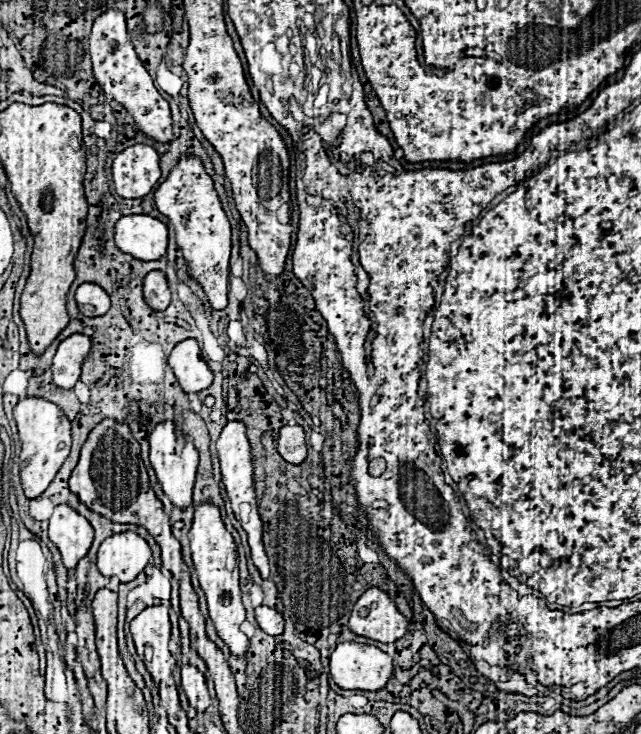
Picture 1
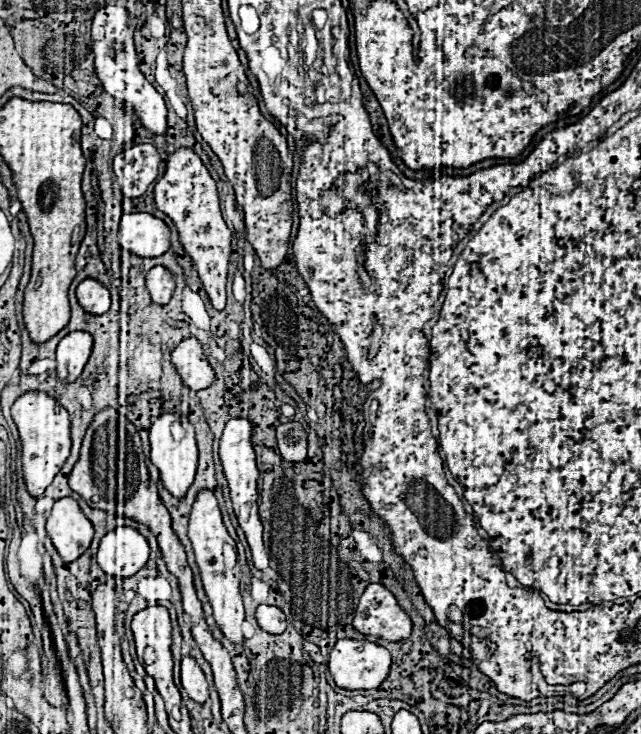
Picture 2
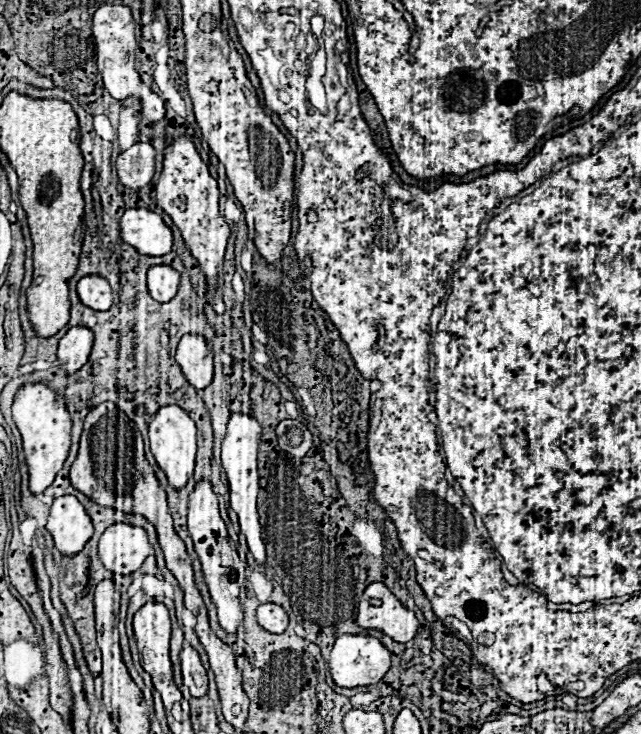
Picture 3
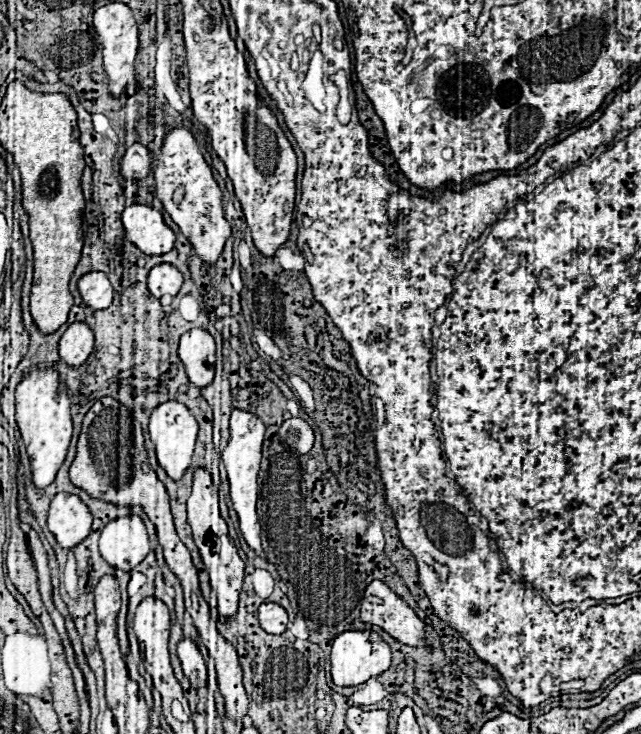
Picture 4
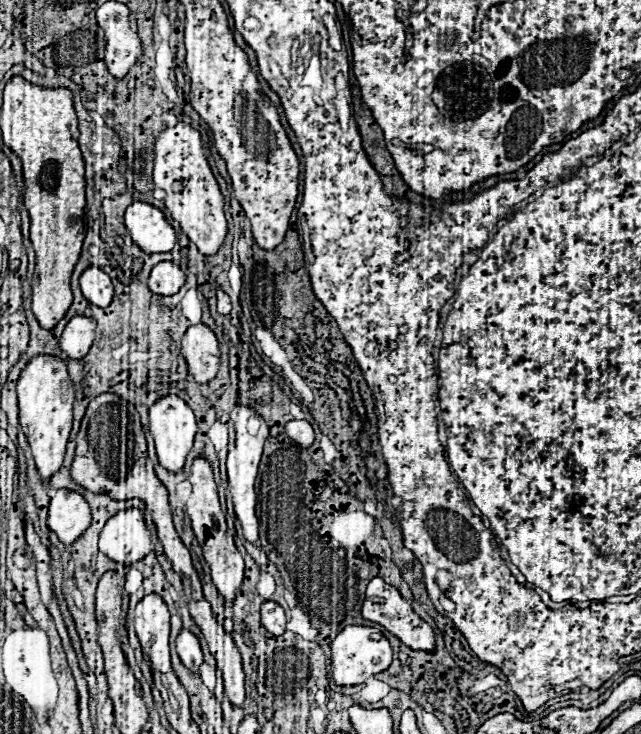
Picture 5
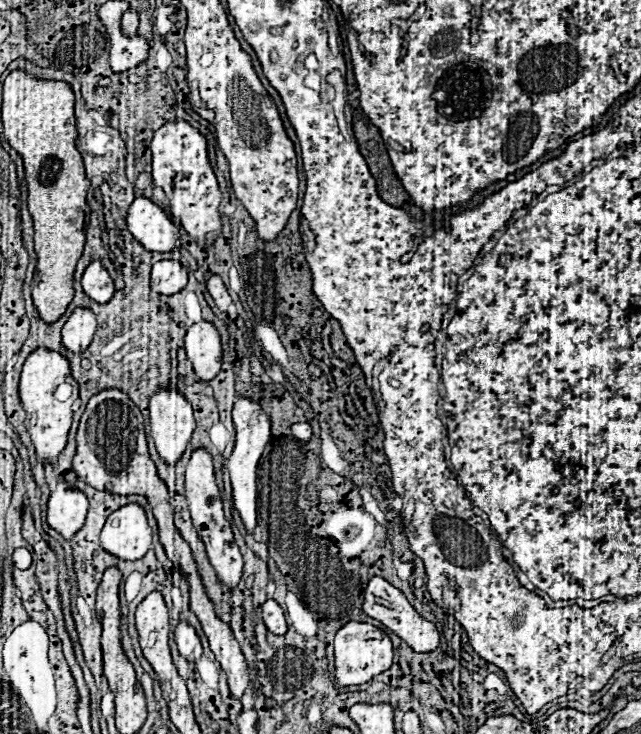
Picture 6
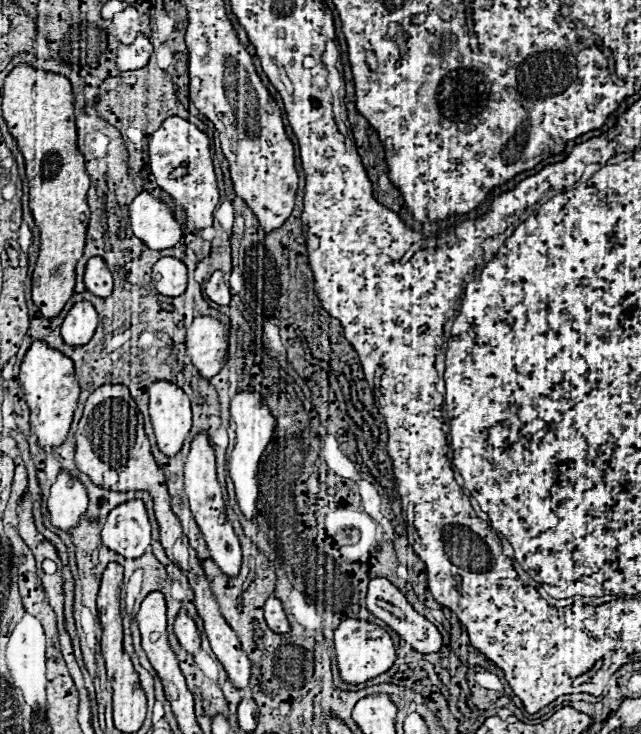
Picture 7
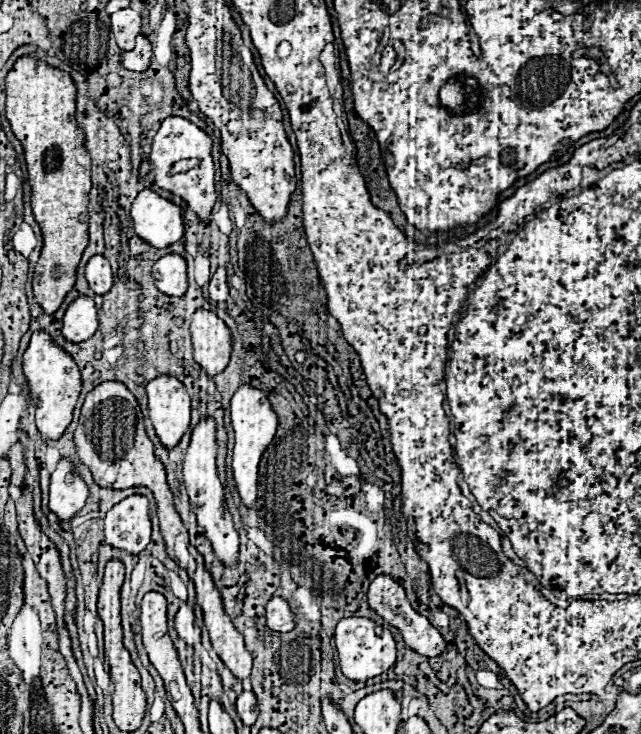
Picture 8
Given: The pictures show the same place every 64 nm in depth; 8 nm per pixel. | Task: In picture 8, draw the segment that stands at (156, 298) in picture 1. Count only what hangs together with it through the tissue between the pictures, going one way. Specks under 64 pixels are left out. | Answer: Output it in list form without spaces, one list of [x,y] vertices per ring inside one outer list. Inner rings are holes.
[[[180,254],[162,256],[152,268],[154,282],[160,292],[168,296],[184,296],[188,288],[186,260]]]

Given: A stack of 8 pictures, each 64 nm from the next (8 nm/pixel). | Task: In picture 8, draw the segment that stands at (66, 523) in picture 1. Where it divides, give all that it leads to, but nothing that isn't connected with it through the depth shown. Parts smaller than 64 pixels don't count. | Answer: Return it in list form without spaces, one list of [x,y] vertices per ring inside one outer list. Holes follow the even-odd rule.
[[[60,458],[60,462],[56,464],[56,470],[50,474],[50,510],[60,520],[70,520],[80,512],[86,498],[88,498],[88,486],[82,480],[82,476],[76,472],[74,462],[70,462],[68,458]]]

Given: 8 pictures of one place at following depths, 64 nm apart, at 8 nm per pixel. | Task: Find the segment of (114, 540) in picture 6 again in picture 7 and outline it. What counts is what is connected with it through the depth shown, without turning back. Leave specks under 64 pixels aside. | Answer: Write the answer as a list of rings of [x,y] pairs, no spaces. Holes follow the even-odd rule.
[[[126,500],[110,510],[102,542],[124,558],[140,558],[150,546],[150,520],[144,500]]]

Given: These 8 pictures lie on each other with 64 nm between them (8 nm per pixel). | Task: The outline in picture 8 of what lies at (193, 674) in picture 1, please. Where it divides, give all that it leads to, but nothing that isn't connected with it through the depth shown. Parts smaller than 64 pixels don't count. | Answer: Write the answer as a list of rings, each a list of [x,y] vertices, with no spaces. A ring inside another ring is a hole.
[[[188,602],[180,604],[180,610],[174,618],[174,628],[186,644],[194,646],[194,644],[200,642],[200,628],[196,626],[196,616],[194,616],[192,604],[188,604]]]

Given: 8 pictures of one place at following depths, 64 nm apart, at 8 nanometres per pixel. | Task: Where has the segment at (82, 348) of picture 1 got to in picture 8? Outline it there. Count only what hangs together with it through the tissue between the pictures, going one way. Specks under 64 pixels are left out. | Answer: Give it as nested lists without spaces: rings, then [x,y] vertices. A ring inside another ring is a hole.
[[[78,296],[64,314],[62,334],[70,342],[88,340],[98,328],[98,308],[92,298]]]

